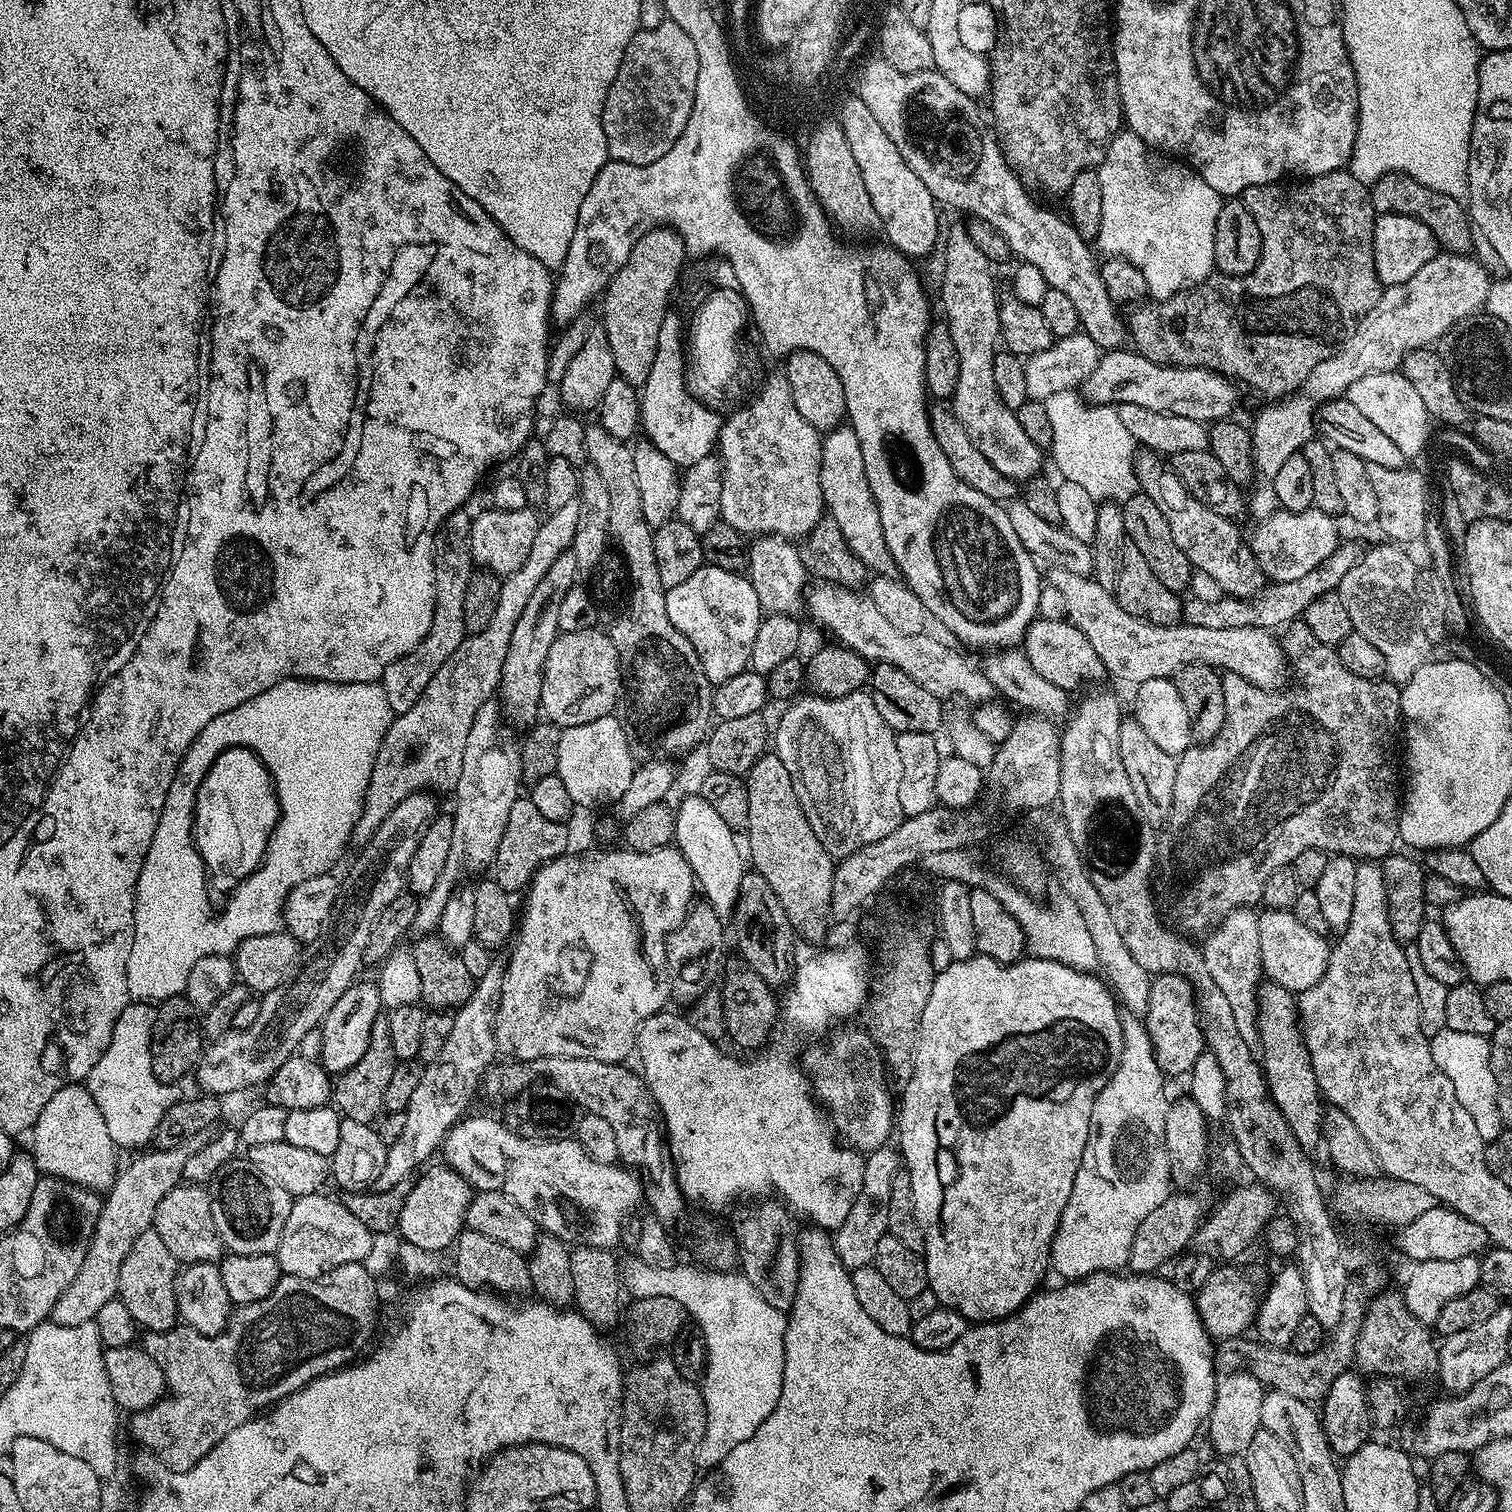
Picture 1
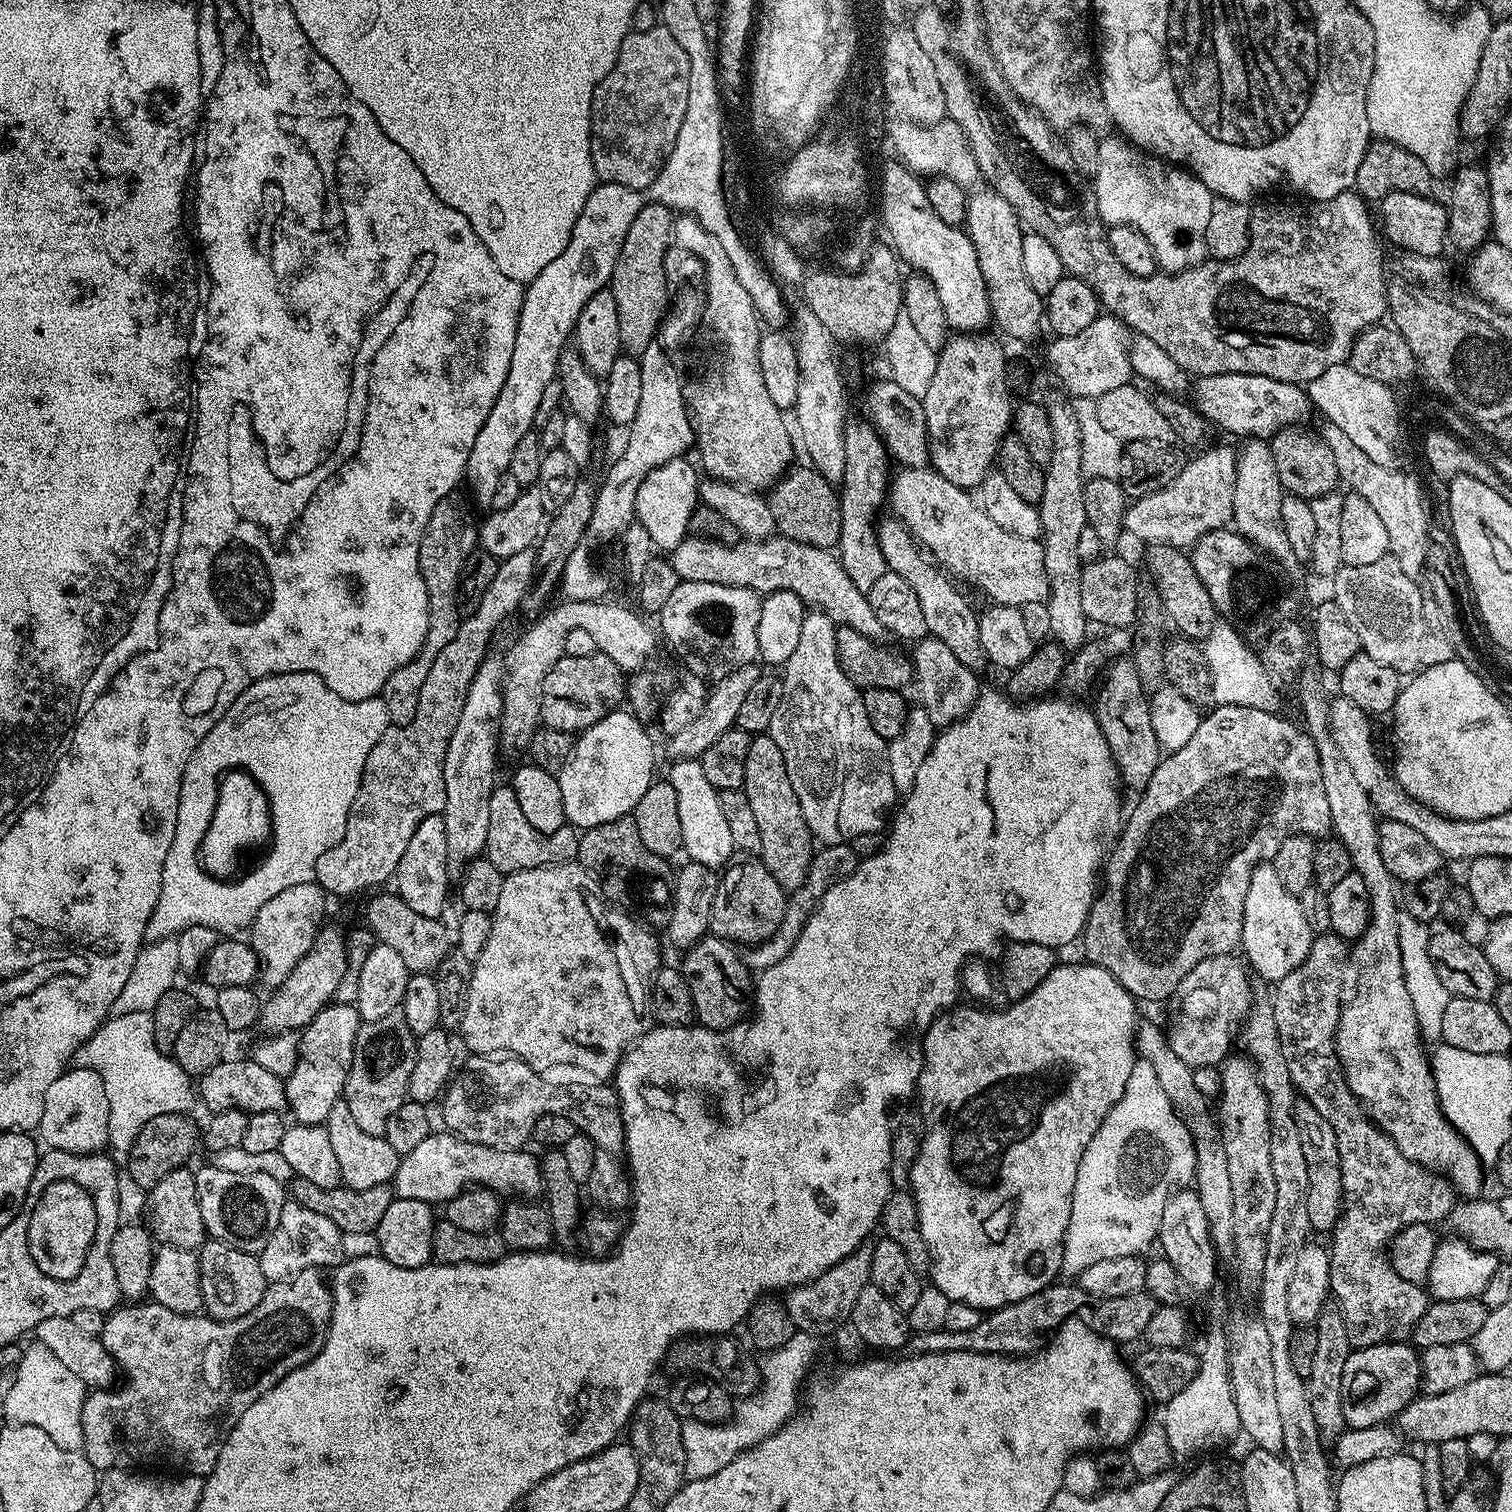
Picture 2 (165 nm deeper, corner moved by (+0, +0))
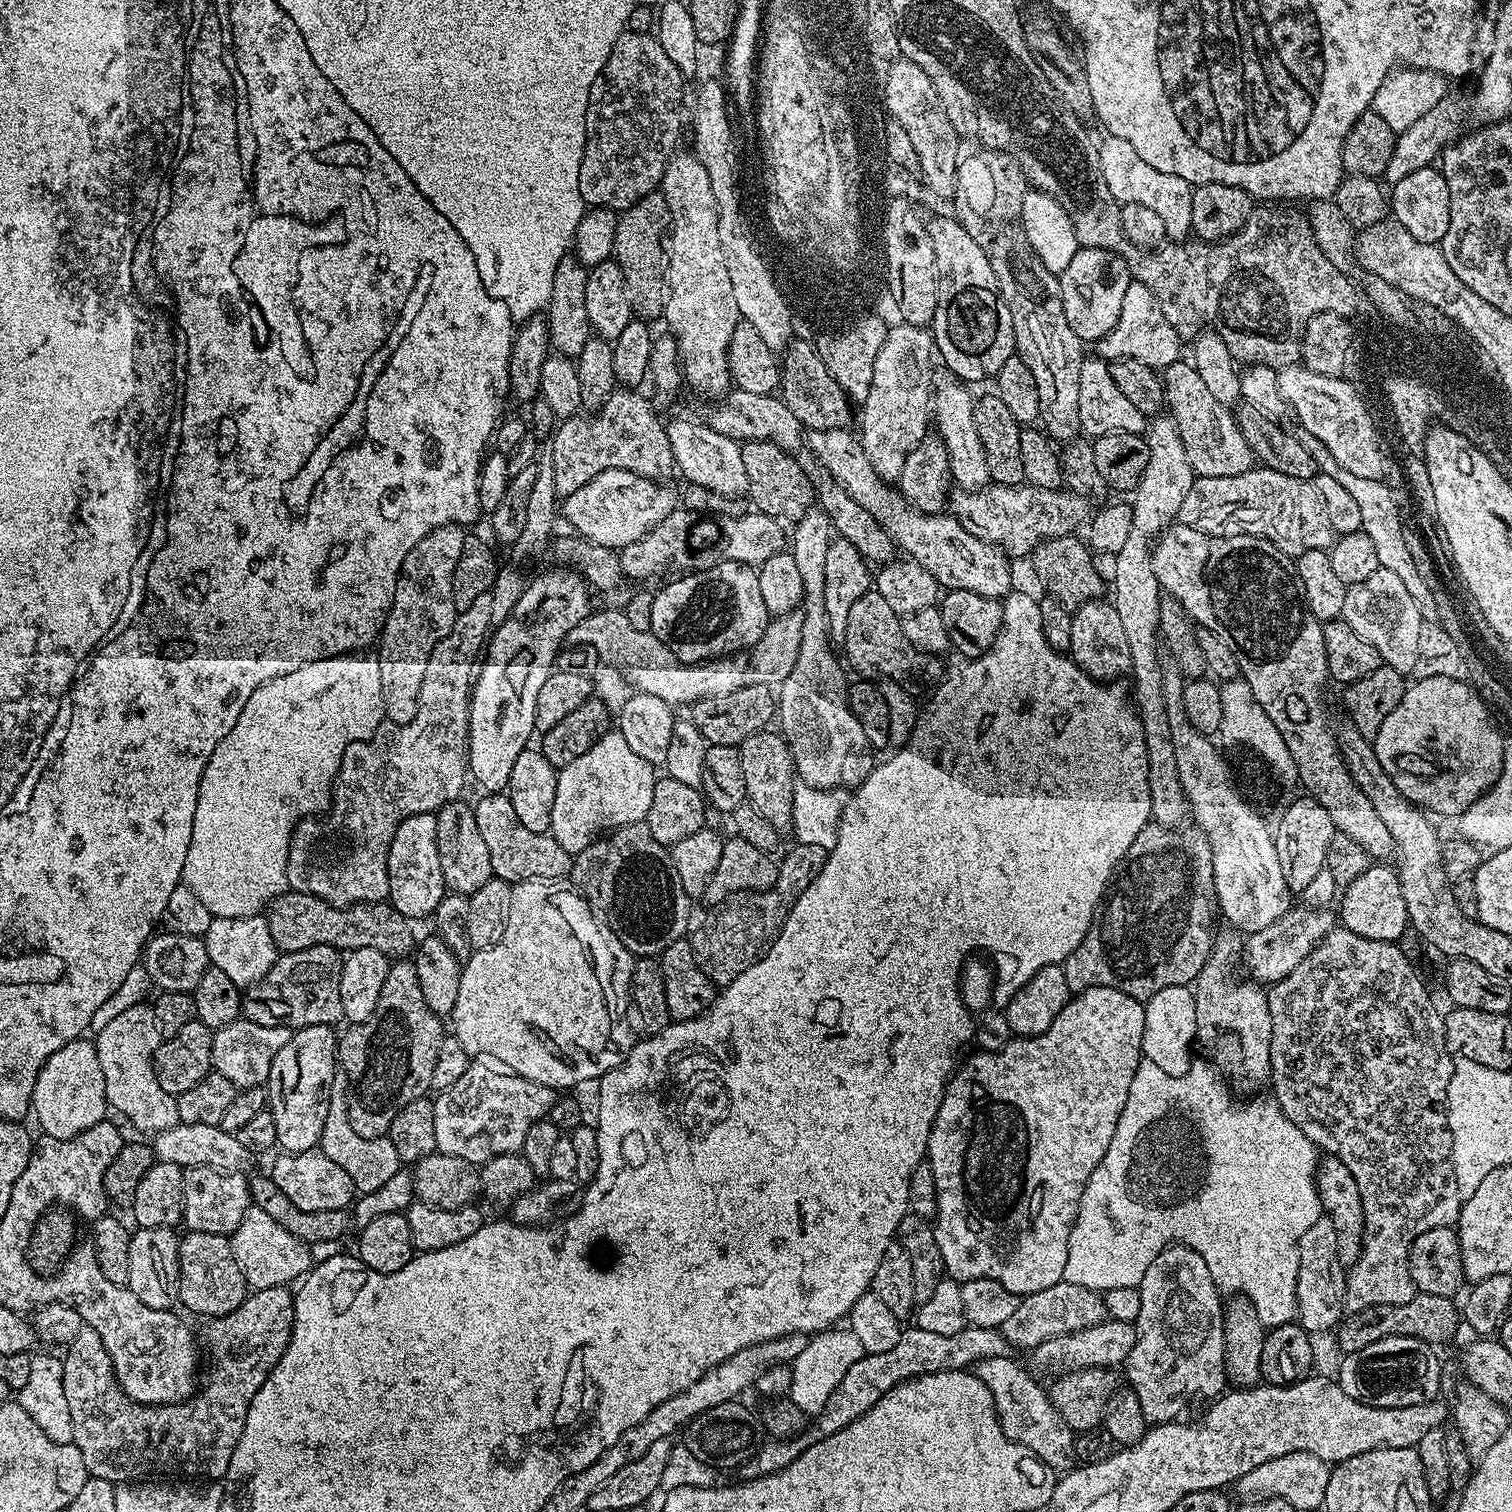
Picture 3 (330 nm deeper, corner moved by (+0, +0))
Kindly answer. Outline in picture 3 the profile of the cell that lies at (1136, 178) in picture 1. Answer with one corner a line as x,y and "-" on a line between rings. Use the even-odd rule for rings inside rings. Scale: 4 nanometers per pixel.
1105,135
1099,141
1100,165
1102,166
1102,178
1106,178
1106,186
1110,186
1110,194
1119,200
1121,204
1141,204
1147,206
1149,210
1156,211
1166,224
1166,234
1168,240
1180,242
1192,232
1192,219
1190,218
1190,202
1192,201
1193,185
1186,182
1186,178
1177,178
1174,174
1162,174
1162,170
1154,170
1154,166
1149,166
1142,157
1134,151
1134,146
1130,142
1117,136

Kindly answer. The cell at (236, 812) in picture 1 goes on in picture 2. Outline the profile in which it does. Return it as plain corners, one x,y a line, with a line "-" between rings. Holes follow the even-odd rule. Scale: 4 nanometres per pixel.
247,770
229,772
226,777
226,800
232,804
256,804
252,809
244,808
240,812
241,820
236,816
221,815
218,824
228,828
221,836
213,835
211,839
200,845
200,863
204,865
204,872
217,878
230,877
231,882
242,882
256,868
257,861
243,860
240,855
256,848
260,840
267,841
272,831
272,822
268,810
268,799
260,783
-
224,816
224,817
223,817
-
240,824
240,832
236,827
-
216,836
216,837
215,837

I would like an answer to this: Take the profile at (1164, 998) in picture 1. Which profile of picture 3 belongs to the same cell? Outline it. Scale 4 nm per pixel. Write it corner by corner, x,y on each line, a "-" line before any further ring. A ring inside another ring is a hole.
1303,906
1289,907
1288,911
1278,918
1278,922
1270,922
1266,930
1247,933
1245,943
1242,948
1243,959
1248,959
1248,964
1252,967
1250,973
1253,981
1264,986
1271,986
1276,981
1286,978
1310,950
1314,950
1337,927
1338,916
1335,911
1328,908
1305,908

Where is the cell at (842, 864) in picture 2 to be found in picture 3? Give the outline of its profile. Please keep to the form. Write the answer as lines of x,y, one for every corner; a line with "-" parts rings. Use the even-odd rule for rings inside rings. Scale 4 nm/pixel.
793,843
793,848
779,861
783,867
777,884
776,896
736,896
727,904
713,903
713,908
700,920
700,925
690,932
692,953
696,965
713,985
723,986
734,978
733,973
741,964
752,958
752,953
760,948
762,938
779,924
788,897
796,900
810,886
812,879
822,870
826,851
822,846

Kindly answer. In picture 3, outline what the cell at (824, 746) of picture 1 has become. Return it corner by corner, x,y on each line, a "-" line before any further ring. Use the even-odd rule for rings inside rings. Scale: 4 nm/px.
809,506
795,524
790,540
792,538
796,545
791,545
790,551
804,583
802,634
793,669
778,685
778,731
788,746
795,775
803,783
814,788
852,790
868,777
874,759
868,753
870,745
858,718
848,709
845,669
828,649
830,633
824,618
824,570
826,550
834,539
832,519
820,507

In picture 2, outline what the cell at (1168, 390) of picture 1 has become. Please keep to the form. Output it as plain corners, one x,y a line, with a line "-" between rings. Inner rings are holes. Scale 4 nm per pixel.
1216,370
1210,376
1199,377
1196,384
1196,401
1194,406
1209,425
1221,428
1224,432
1233,432
1239,438
1261,437
1271,438
1284,428
1294,428
1307,425
1308,415
1313,415
1312,400
1307,391
1299,384
1278,382
1278,378
1251,376
1231,370

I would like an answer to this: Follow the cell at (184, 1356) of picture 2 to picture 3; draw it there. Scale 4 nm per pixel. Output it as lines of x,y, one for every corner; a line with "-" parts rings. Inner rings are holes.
291,1287
267,1288
255,1290
244,1297
244,1301
225,1316
207,1321
202,1332
202,1348
208,1351
208,1377
203,1377
198,1391
183,1404
135,1404
120,1388
116,1381
116,1372
112,1368
112,1354
102,1342
98,1330
87,1326
78,1330
74,1338
63,1349
62,1386
66,1393
66,1403
70,1406
72,1423
72,1443
82,1454
86,1462
89,1477
96,1476
94,1468
114,1468
122,1470
122,1476
111,1476
108,1481
114,1486
122,1485
122,1478
128,1479
128,1442
130,1442
130,1420
148,1420
148,1411
152,1412
248,1412
254,1394
266,1382
268,1373
282,1358
286,1346
292,1337
294,1326
294,1292

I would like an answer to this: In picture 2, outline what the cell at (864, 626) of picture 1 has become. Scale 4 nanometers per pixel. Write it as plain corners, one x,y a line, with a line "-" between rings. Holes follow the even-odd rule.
773,534
764,540
742,538
738,543
728,545
707,540
706,546
702,546
700,552
692,552
692,566
690,568
680,568
676,574
686,581
742,586
746,589
754,589
761,594
777,592
778,590
790,590
791,593
798,594
805,605
824,612
838,626
847,626
858,630
859,633
866,634
867,637
875,640
883,639
886,634
877,615
874,614
873,607
870,606
867,593
857,581
850,578
839,557
833,551
827,548
812,547
786,536

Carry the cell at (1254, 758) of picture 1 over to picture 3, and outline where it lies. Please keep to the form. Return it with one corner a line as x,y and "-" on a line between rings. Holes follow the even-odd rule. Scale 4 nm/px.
1150,822
1138,834
1138,838
1134,838
1134,842
1130,842
1130,850
1126,850
1126,854
1116,866
1116,871
1106,889
1106,895
1100,901
1100,907
1088,927
1088,932
1082,938
1082,942
1073,950
1064,961
1062,967
1066,974
1066,986
1069,993
1084,992
1088,988
1097,988
1098,986
1106,986
1114,990
1122,990
1122,994
1130,994
1130,998
1141,1002
1147,1002
1156,997
1158,990
1166,990
1167,988
1182,988
1191,985
1202,970
1202,966
1207,962
1208,955
1212,952
1214,943
1214,935
1212,936
1212,912
1214,916
1214,901
1216,891
1214,890
1214,870
1212,869
1212,851
1207,846
1200,848
1184,848
1184,840
1180,836
1175,836
1175,831
1169,830
1165,825

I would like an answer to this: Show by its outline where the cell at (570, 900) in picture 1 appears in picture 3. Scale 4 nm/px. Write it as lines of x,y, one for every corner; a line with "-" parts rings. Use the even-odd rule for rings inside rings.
523,880
521,884
512,885
512,893
510,894
510,915
506,918
506,930
502,930
502,938
492,948
473,951
472,955
467,957
466,963
460,970
460,981
458,982
458,1002
454,1002
454,1010
450,1017
450,1032
456,1035
456,1040
469,1052
470,1057
493,1056
496,1060
501,1060
503,1067
509,1073
516,1073
518,1076
524,1076
528,1080
544,1085
548,1090
553,1088
569,1088
575,1089
576,1085
576,1070
572,1066
568,1066
572,1062
572,1056
556,1056
556,1046
568,1048
570,1050
588,1050
586,1052
586,1066
594,1064
594,1058
598,1058
598,1062
602,1060
601,1049
605,1049
603,1045
604,1039
607,1037
607,1013
603,1010
605,1000
600,997
599,985
596,985
595,976
592,976
582,950
578,946
578,942
572,938
568,926
564,924
564,920
560,918
560,914
556,910
552,910
552,906
548,904
546,898
562,898
564,894
570,894
573,891
571,887
565,886
560,882
549,882
546,880

